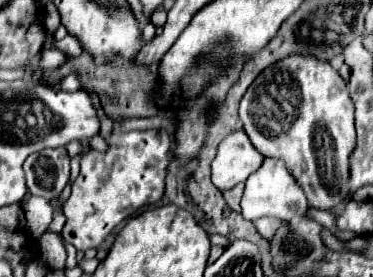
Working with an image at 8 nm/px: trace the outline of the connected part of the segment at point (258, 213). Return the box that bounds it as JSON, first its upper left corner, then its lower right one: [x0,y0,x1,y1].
[241,160,309,220]

